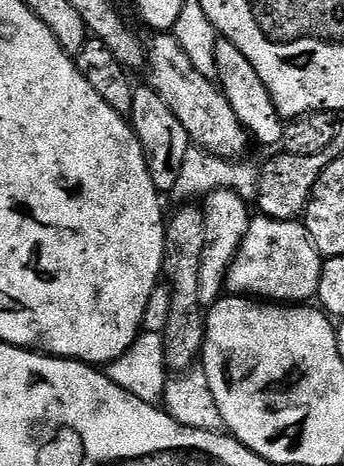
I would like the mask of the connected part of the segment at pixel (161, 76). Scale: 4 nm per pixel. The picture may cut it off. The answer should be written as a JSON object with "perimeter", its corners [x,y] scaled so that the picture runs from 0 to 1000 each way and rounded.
{"perimeter":[[[459,71],[436,82],[422,105],[427,150],[433,148],[430,189],[448,191],[462,212],[497,230],[509,255],[532,264],[532,281],[544,281],[552,305],[576,322],[622,337],[709,339],[709,328],[730,313],[730,296],[695,264],[683,238],[672,238],[672,221],[660,221],[640,189],[576,157],[503,75]]]}

